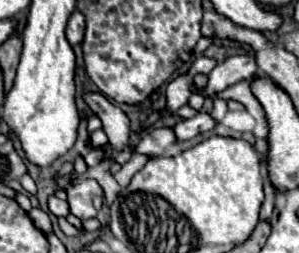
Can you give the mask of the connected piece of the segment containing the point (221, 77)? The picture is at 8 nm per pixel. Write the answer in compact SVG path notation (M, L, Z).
M253 55L229 57L207 75L207 83L199 93L203 97L213 97L221 93L223 89L227 89L227 85L235 85L239 81L251 79L255 73L257 73L257 65L255 65Z

